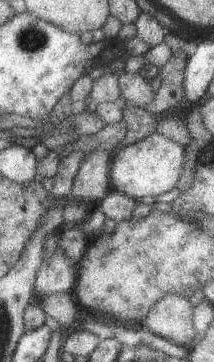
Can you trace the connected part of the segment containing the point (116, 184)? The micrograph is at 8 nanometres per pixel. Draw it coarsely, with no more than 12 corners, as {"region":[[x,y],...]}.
{"region":[[158,132],[113,158],[113,189],[140,198],[176,187],[184,146]]}

